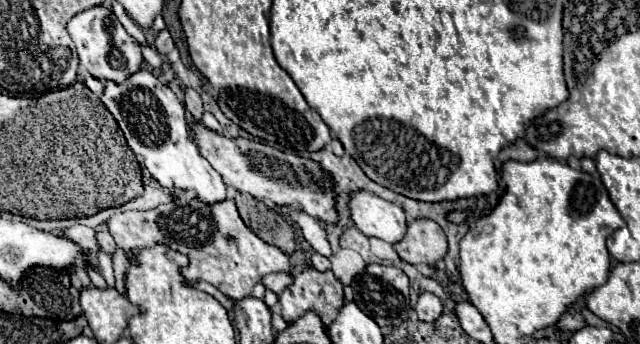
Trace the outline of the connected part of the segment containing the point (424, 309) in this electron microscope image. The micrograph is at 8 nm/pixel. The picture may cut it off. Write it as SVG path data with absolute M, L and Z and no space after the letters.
M420 293L418 303L414 305L414 311L418 313L420 321L436 321L436 317L440 317L442 309L444 307L434 293Z

